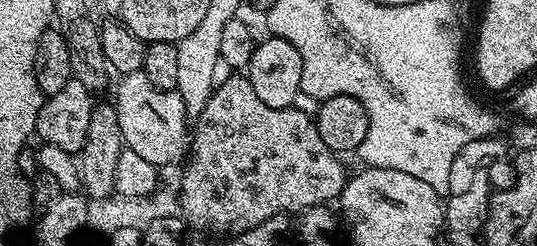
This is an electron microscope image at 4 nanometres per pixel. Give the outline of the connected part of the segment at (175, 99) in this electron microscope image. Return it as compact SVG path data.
M144 70L122 74L119 81L115 105L124 149L136 152L147 160L147 164L158 168L169 166L172 162L180 163L191 146L191 119L185 113L183 96L176 90L155 88L155 84L147 80Z

